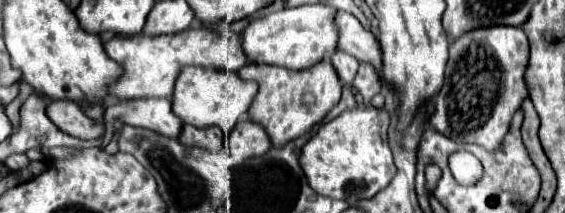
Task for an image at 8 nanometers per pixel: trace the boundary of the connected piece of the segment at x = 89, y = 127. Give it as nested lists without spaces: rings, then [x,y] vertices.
[[[69,100],[51,102],[47,106],[47,114],[55,122],[57,128],[81,140],[101,138],[105,132],[103,122],[91,120],[89,116],[85,116],[85,112],[75,102],[69,102]]]

